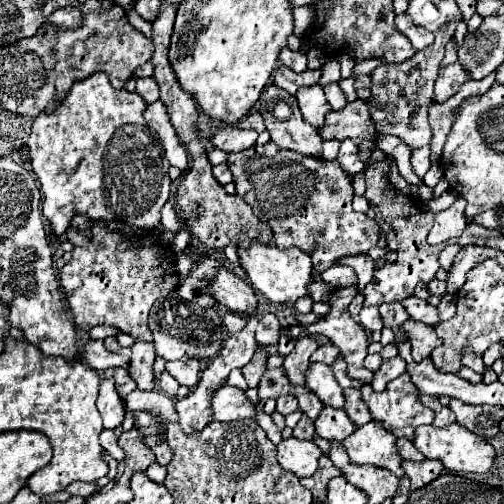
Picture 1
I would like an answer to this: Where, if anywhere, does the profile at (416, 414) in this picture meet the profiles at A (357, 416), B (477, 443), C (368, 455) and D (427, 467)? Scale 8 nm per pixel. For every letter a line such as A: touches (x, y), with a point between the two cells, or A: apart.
A: touches (365, 404)
B: touches (418, 426)
C: touches (385, 427)
D: apart

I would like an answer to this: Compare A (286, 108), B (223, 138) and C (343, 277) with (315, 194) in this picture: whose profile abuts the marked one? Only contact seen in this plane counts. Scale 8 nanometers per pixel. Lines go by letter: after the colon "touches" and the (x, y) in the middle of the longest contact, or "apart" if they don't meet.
A: touches (294, 150)
B: touches (242, 150)
C: touches (328, 268)

